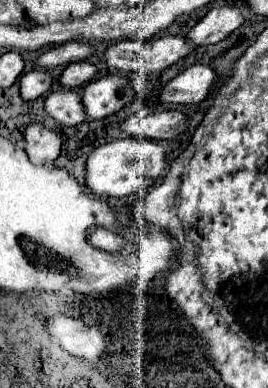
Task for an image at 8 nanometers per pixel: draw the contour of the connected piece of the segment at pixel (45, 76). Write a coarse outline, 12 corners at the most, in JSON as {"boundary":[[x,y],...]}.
{"boundary":[[34,69],[20,77],[20,97],[34,101],[50,91],[52,75]]}

